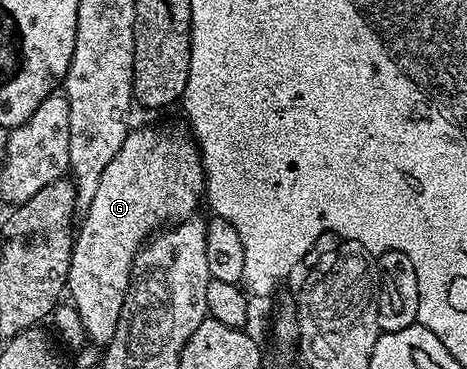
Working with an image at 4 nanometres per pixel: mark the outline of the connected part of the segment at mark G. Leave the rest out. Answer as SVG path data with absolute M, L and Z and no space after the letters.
M150 126L131 129L124 144L120 144L120 152L116 152L108 168L104 168L96 196L92 196L92 204L84 212L83 218L86 219L83 222L81 219L77 227L74 250L70 253L70 271L66 277L68 298L70 294L69 301L82 317L87 339L95 342L98 348L105 348L116 332L118 313L130 287L130 273L138 251L155 232L161 231L167 224L177 224L195 217L197 210L194 209L201 202L203 205L206 172L202 168L202 156L197 145L191 135L186 134L178 130L153 130Z

